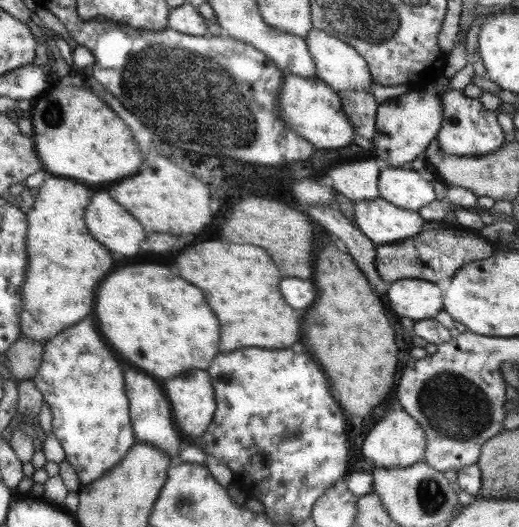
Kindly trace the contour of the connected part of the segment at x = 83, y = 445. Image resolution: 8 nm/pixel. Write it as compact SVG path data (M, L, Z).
M85 316L85 319L44 342L40 366L31 379L51 411L50 431L59 440L60 446L63 447L64 459L73 467L81 485L91 483L105 474L135 443L129 425L127 397L123 391L123 377L119 367L121 365L115 361L111 349L97 333L95 321Z

